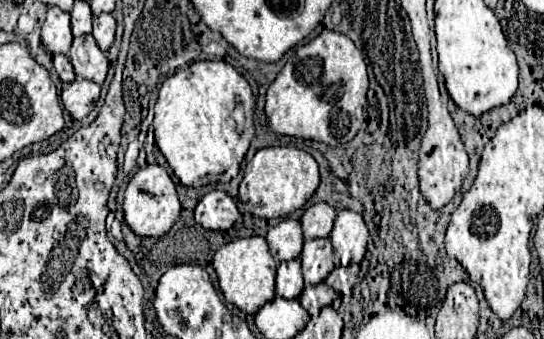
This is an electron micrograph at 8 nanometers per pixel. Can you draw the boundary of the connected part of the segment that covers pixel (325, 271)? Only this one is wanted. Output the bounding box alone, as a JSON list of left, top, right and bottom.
[303,239,333,285]

